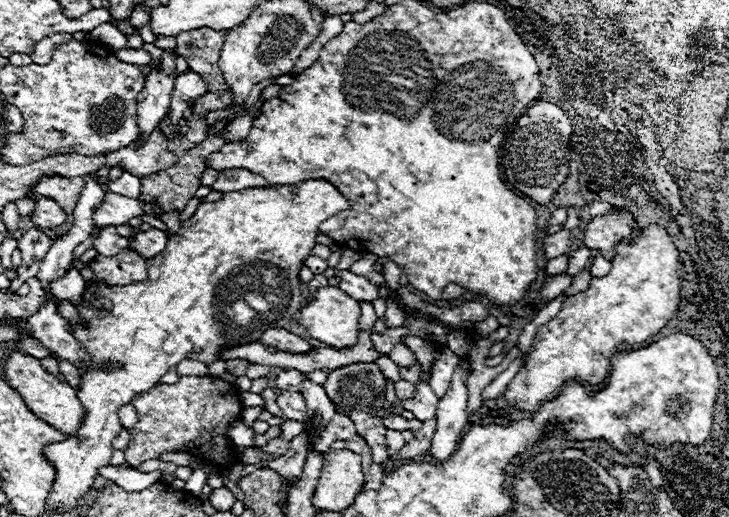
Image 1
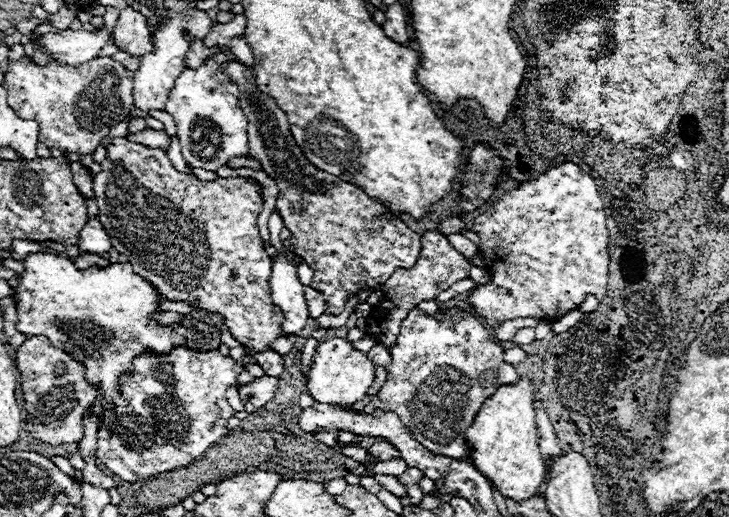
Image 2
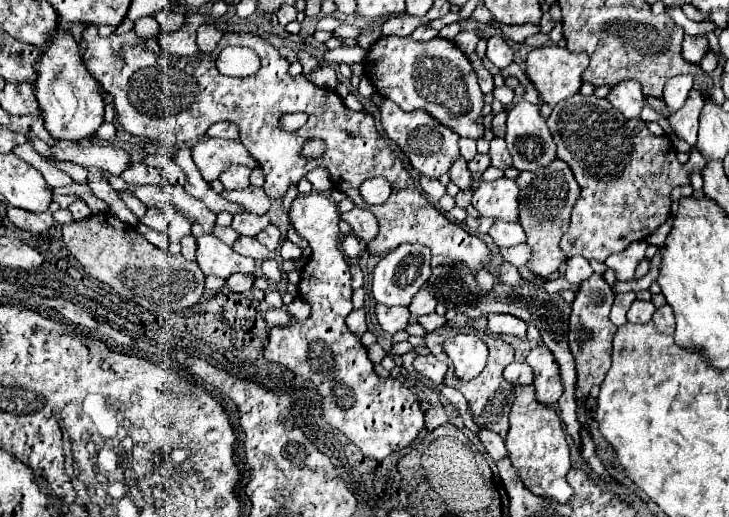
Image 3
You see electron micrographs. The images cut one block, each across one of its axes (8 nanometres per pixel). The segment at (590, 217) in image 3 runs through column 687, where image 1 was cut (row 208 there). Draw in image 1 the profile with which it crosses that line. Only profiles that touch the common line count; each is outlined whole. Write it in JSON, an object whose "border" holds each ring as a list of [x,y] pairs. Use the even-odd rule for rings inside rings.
{"border":[[[212,136],[210,140],[200,142],[198,146],[194,146],[194,148],[190,150],[190,158],[188,158],[186,164],[184,164],[184,162],[176,162],[174,166],[162,170],[162,172],[155,172],[143,177],[142,190],[138,199],[151,204],[157,202],[159,206],[164,208],[164,212],[172,212],[172,210],[182,212],[184,206],[186,206],[186,202],[188,202],[190,198],[194,198],[196,192],[198,192],[198,188],[202,186],[202,184],[200,184],[200,178],[202,178],[204,170],[208,168],[208,166],[206,166],[206,158],[208,158],[212,152],[218,152],[218,150],[222,148],[222,144],[224,144],[222,138]]]}

